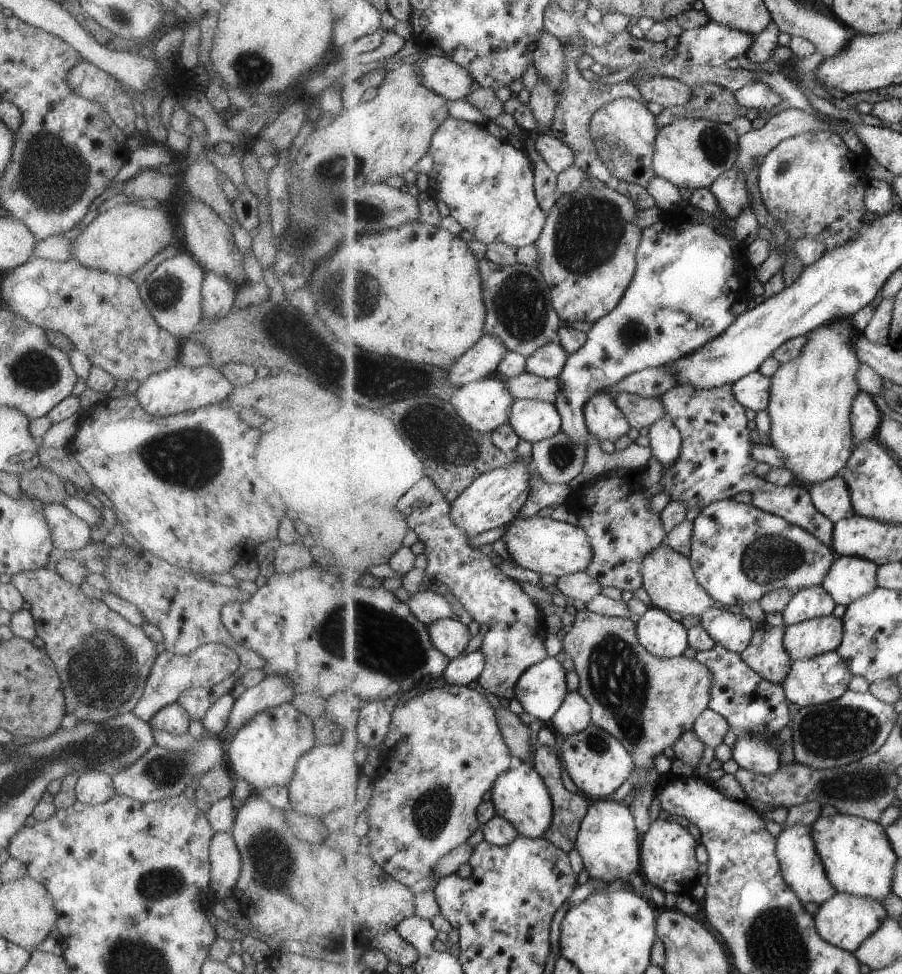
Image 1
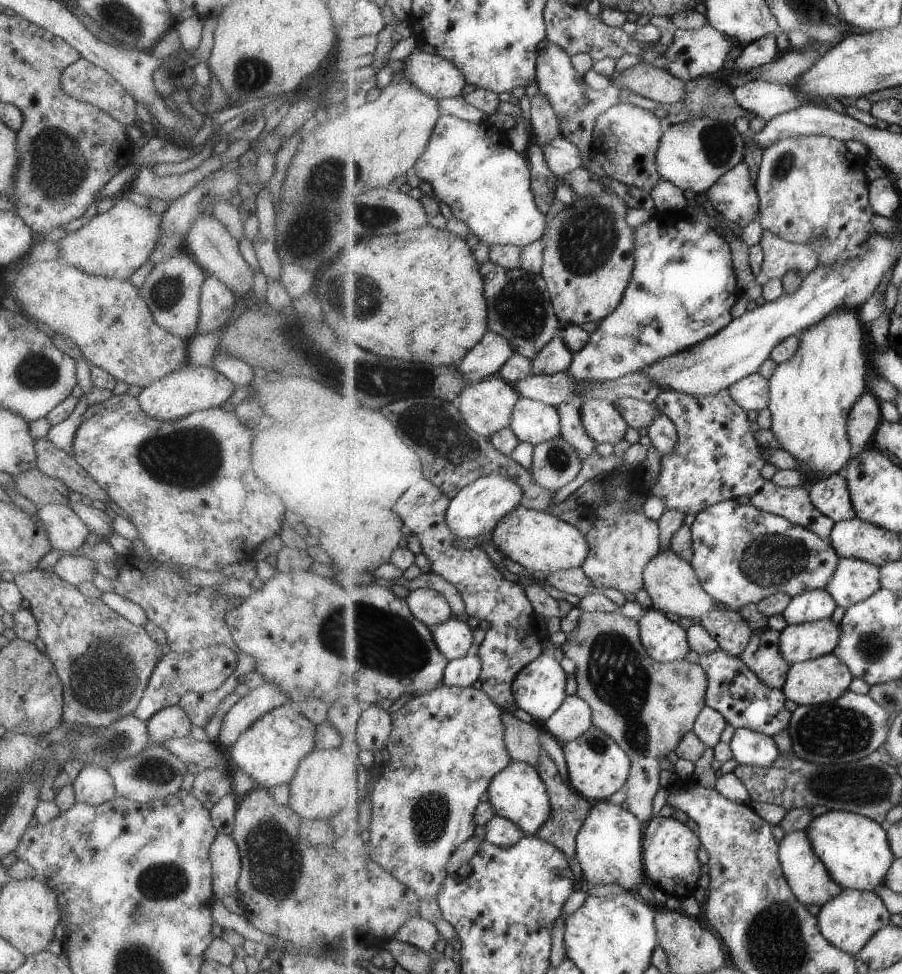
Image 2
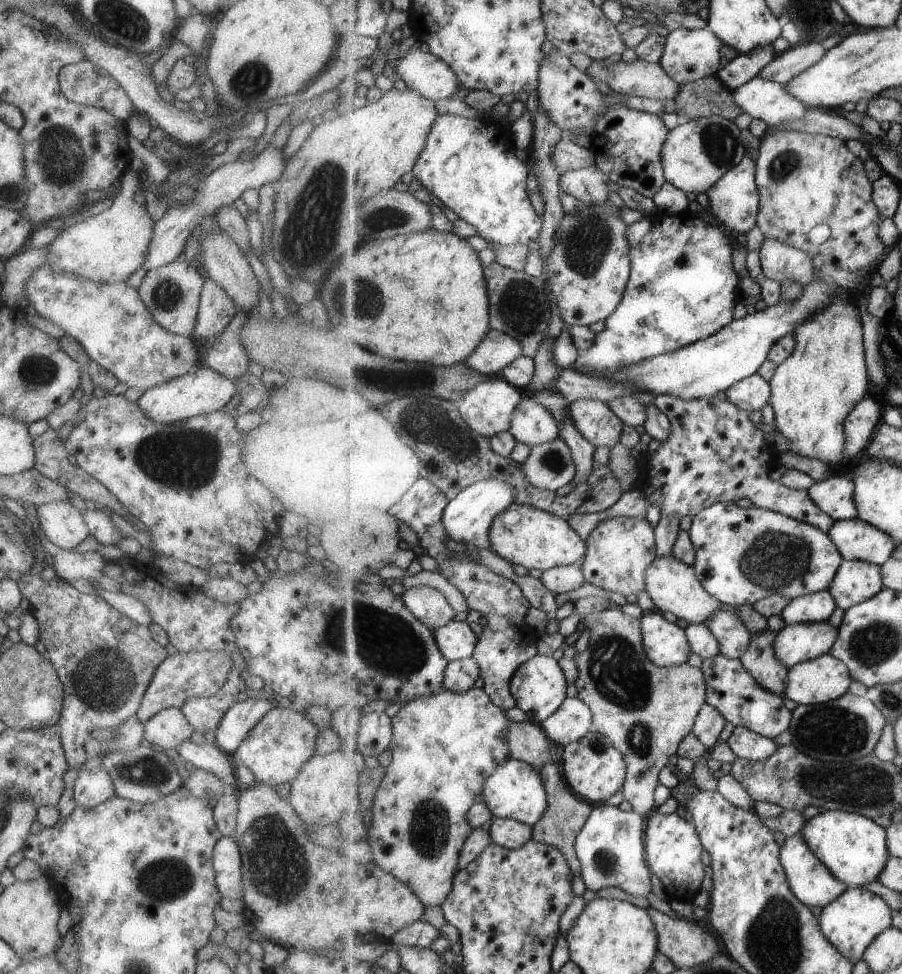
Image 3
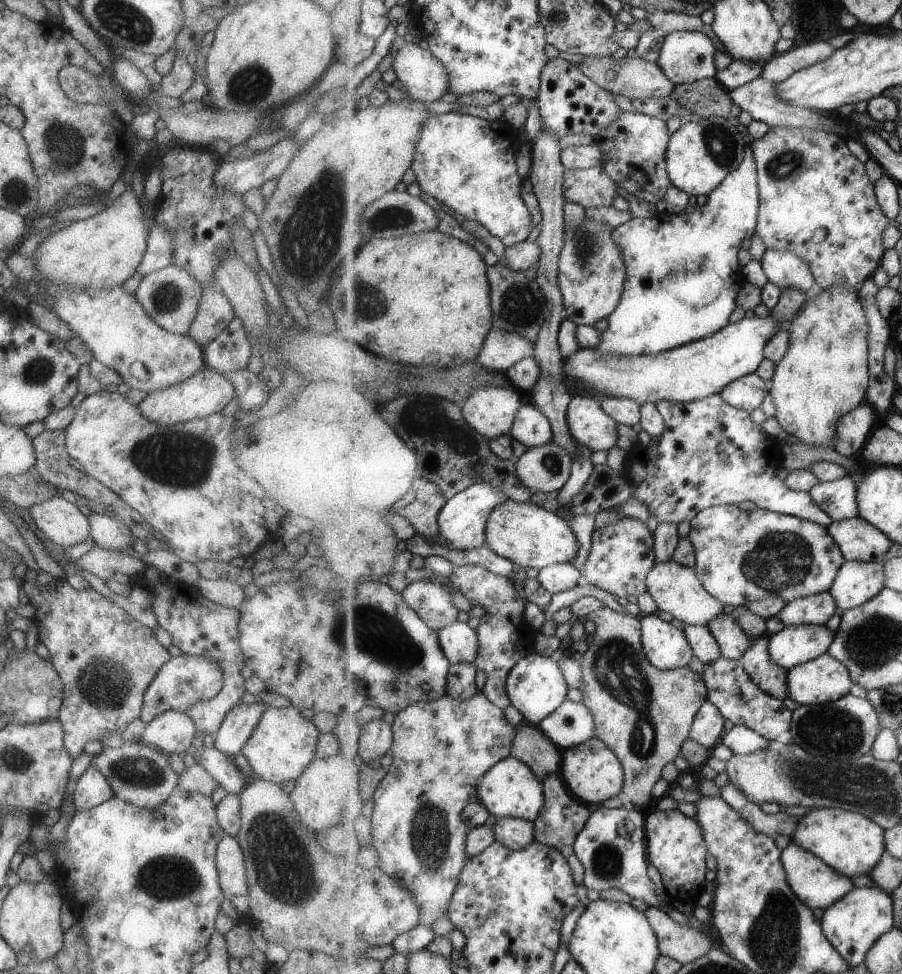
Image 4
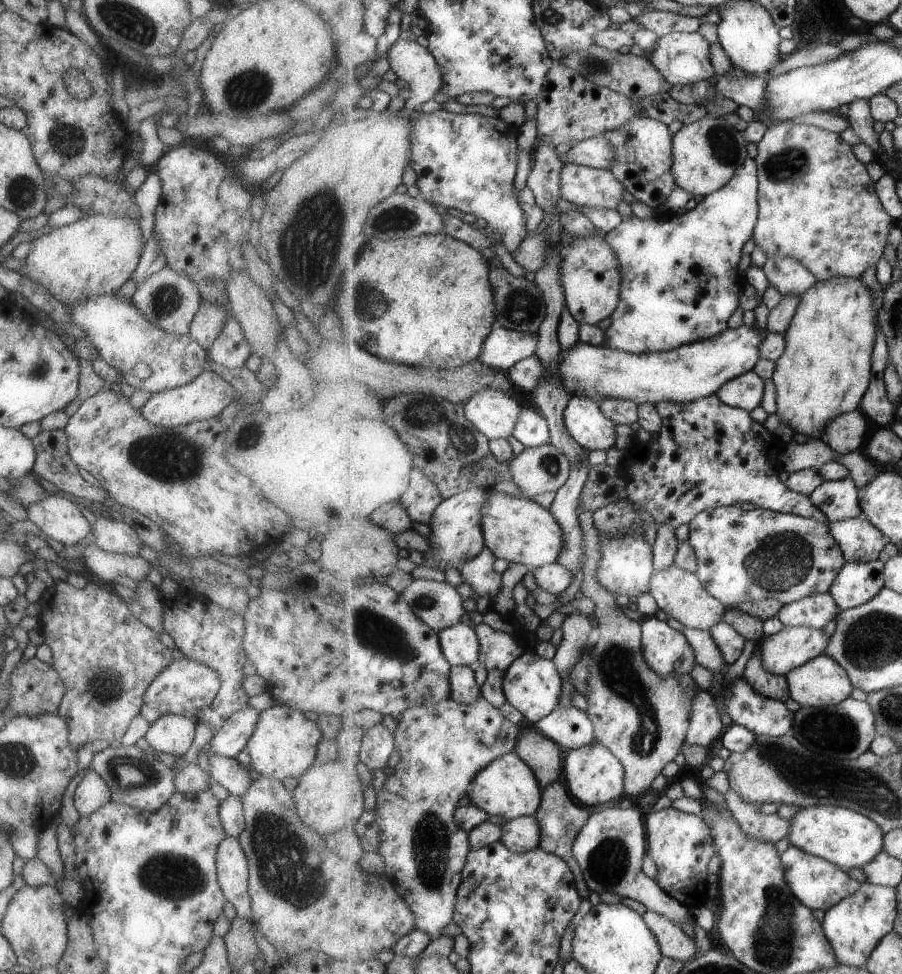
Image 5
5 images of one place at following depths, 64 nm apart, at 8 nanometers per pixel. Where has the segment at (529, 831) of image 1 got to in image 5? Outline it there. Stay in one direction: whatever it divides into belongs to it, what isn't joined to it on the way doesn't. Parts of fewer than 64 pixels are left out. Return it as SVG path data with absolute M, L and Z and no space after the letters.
M515 751L497 758L474 778L469 790L473 804L485 810L489 816L504 816L513 820L523 816L535 815L544 800L544 789L535 771Z

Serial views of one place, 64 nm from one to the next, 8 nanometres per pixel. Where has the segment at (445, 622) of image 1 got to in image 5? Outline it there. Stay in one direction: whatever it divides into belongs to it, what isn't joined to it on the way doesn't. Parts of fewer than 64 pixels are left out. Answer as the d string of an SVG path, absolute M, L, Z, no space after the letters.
M456 624L440 632L441 646L452 666L474 667L480 660L481 641L475 628Z

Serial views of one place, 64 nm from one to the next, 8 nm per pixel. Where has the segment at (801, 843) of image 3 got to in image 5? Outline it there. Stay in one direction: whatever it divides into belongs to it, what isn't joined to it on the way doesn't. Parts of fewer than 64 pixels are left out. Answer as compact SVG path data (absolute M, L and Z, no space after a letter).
M790 845L781 858L789 886L792 887L797 898L800 898L801 902L809 906L811 910L822 910L826 913L861 888L862 884L851 878L845 869L824 858L807 854L805 850L797 846Z

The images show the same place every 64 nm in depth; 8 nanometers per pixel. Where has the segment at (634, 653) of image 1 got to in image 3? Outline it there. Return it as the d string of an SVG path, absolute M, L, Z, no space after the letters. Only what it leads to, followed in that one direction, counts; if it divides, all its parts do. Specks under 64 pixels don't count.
M620 608L588 614L584 621L586 628L590 630L586 650L579 652L575 646L566 645L564 653L577 661L579 680L575 684L579 689L578 697L593 711L593 730L607 736L613 746L625 755L625 762L628 762L626 781L621 794L632 805L633 811L639 812L647 819L655 810L653 796L660 783L661 771L669 764L669 758L678 754L685 737L693 733L697 716L707 702L708 686L704 670L687 663L670 667L653 664L648 657L648 651L645 650L641 619L624 614Z

